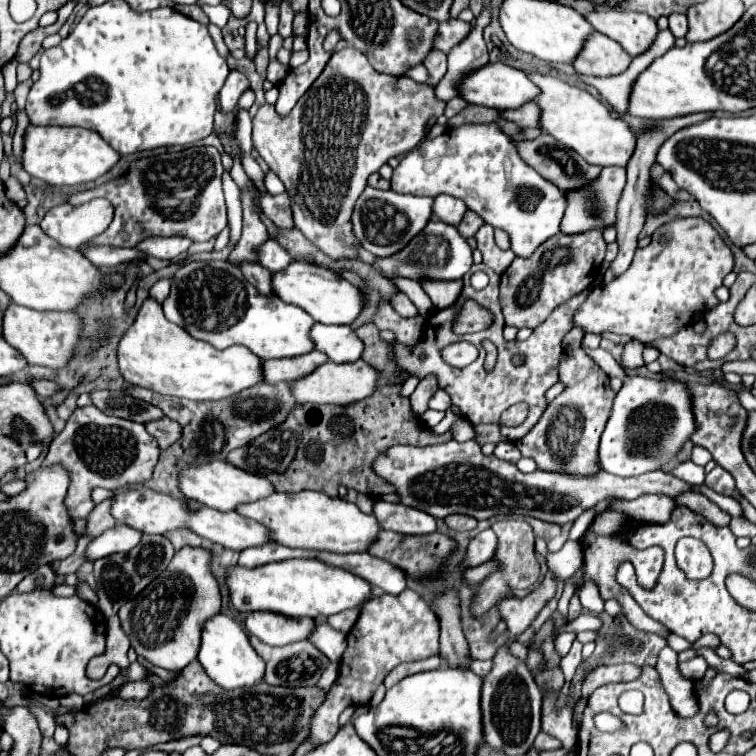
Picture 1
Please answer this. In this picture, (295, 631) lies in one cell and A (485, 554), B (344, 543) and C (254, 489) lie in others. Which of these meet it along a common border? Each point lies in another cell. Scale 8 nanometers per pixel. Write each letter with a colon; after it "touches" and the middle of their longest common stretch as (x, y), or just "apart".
A: apart
B: apart
C: apart

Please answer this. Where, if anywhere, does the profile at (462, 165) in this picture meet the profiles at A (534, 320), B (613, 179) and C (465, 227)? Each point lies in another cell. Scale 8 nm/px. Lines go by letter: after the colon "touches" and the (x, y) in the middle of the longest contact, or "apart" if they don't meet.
A: touches (538, 247)
B: touches (564, 211)
C: touches (477, 214)

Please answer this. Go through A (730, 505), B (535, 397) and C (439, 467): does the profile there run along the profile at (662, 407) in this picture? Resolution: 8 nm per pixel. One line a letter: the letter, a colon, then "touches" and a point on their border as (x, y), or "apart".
A: apart
B: apart
C: touches (629, 476)

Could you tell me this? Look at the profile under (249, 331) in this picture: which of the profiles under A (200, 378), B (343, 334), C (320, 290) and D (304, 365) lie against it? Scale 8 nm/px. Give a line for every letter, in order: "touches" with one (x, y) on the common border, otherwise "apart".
A: touches (205, 340)
B: touches (311, 336)
C: touches (298, 306)
D: touches (289, 357)

